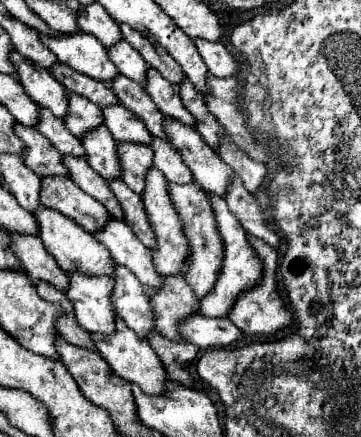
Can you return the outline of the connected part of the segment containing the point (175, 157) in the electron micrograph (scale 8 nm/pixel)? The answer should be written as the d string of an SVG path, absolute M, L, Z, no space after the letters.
M154 138L152 150L154 150L154 166L164 172L168 182L174 182L174 184L190 184L192 182L192 178L194 178L192 172L184 164L180 152L176 152L176 148L172 148L170 142Z

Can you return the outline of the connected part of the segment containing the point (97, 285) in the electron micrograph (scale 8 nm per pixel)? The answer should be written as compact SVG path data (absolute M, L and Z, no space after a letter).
M70 272L66 296L72 300L78 324L88 332L112 334L116 330L116 308L110 300L114 280L108 276L84 276Z

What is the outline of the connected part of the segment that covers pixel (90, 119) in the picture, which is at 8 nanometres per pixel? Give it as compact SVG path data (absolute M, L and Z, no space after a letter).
M70 94L70 104L68 104L68 116L64 118L66 128L76 136L82 138L86 136L90 130L98 128L100 124L104 124L104 116L102 116L102 108L92 104L90 100L86 100L84 96L78 94Z

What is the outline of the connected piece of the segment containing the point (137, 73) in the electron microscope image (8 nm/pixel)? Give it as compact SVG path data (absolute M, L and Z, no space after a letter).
M122 40L122 44L116 44L114 48L108 48L108 56L116 64L116 68L120 70L122 76L126 76L130 80L136 80L138 84L146 86L146 72L148 72L150 66L140 56L140 52L136 52L128 42Z

